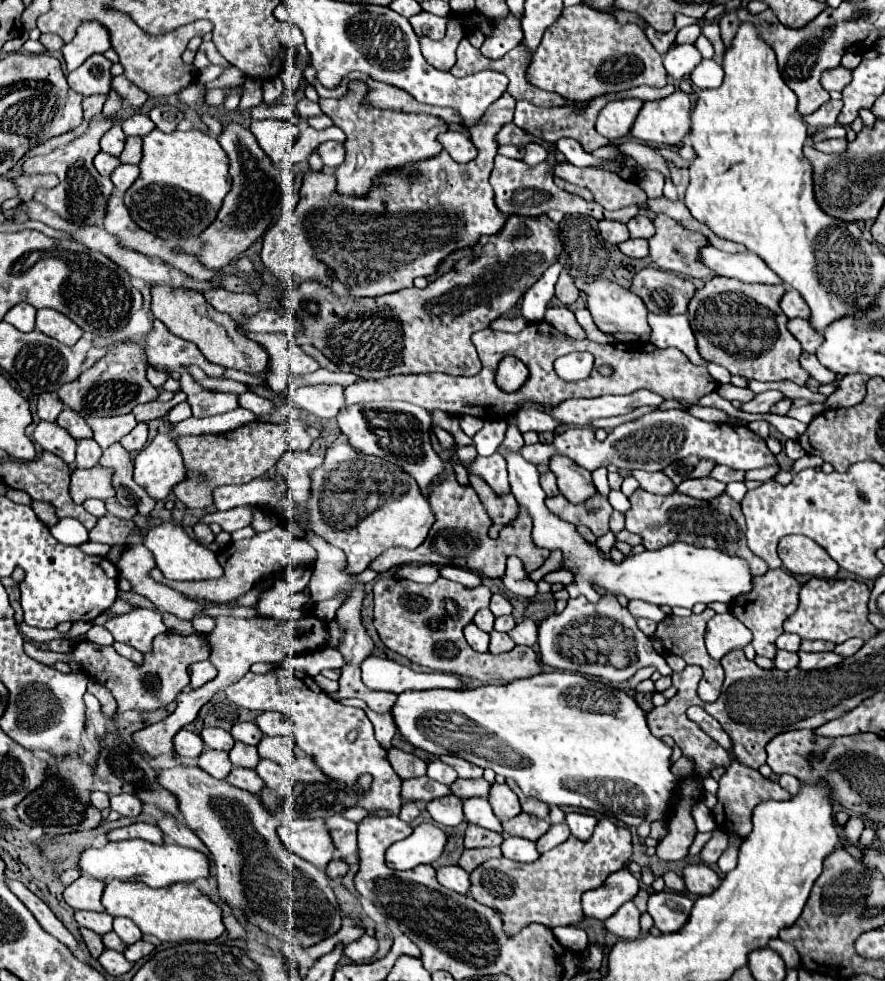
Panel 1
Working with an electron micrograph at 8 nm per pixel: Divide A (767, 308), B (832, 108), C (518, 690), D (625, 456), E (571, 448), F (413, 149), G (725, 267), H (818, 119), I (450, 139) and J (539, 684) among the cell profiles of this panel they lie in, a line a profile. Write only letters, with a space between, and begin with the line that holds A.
A
B H
C J
D E
F
G
I

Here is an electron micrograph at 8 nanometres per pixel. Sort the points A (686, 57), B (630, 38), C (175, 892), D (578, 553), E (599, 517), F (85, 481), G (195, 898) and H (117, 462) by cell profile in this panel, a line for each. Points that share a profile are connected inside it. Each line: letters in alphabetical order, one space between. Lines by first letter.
A
B
C G
D
E
F
H

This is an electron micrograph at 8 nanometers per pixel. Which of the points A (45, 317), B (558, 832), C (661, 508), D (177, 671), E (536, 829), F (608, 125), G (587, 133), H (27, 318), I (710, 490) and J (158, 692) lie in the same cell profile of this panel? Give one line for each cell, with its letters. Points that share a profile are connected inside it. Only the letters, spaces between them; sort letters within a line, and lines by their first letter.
A
B
C
D J
E
F
G
H
I

